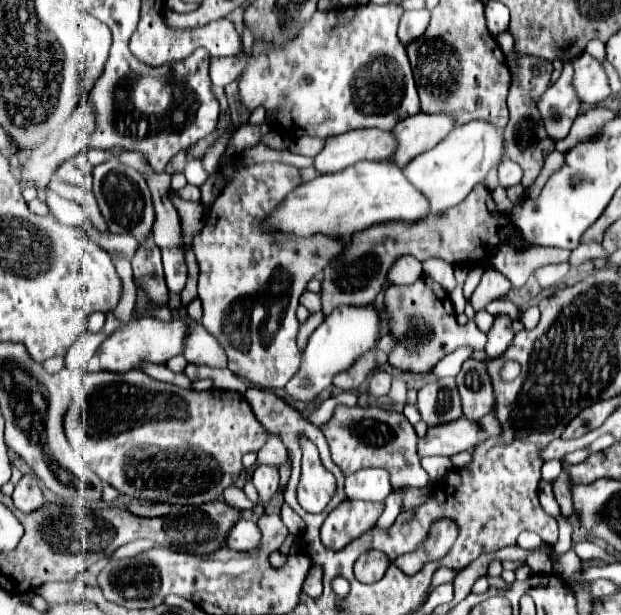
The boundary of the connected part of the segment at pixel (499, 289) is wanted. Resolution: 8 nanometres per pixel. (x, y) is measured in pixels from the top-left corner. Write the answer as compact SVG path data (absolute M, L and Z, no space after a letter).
M486 268L478 288L474 290L474 294L470 298L470 304L474 310L484 310L484 306L488 302L496 300L498 296L504 296L510 288L512 288L512 284L506 276L502 276L496 268Z

